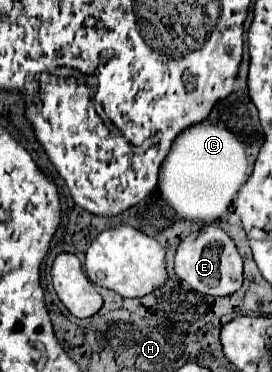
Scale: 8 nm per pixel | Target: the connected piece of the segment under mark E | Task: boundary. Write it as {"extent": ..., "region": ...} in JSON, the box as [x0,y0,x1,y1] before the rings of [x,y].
{"extent":[175,226,243,296],"region":[[[205,226],[189,234],[175,252],[175,274],[185,280],[193,290],[209,296],[229,296],[241,288],[243,260],[233,240],[219,226]]]}

